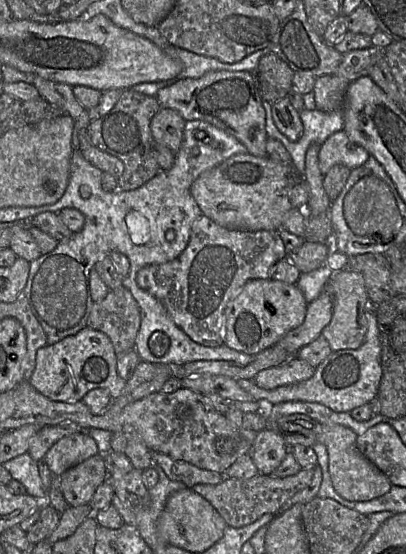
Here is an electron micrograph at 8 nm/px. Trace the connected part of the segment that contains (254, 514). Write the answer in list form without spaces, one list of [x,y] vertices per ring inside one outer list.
[[[303,468],[297,474],[284,478],[272,477],[271,475],[264,474],[258,474],[250,479],[236,479],[225,476],[225,478],[217,485],[197,484],[191,489],[205,498],[213,506],[228,526],[241,528],[254,523],[265,514],[275,514],[285,502],[297,492],[308,486],[312,476],[313,468]]]

